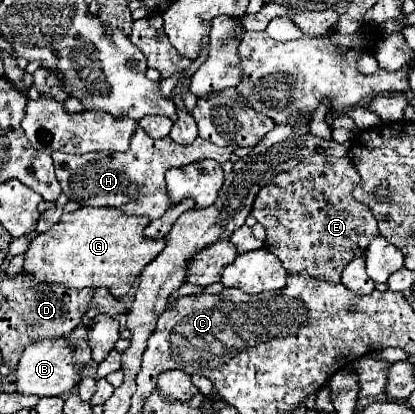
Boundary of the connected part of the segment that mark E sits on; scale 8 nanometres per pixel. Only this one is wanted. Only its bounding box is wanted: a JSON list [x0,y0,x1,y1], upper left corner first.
[252,155,378,283]

